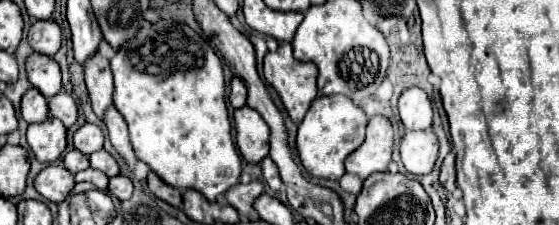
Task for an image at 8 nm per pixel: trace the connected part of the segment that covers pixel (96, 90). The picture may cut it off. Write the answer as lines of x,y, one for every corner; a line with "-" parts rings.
99,50
85,62
85,86
89,90
93,112
103,118
107,106
113,104
113,76
109,58
103,56

